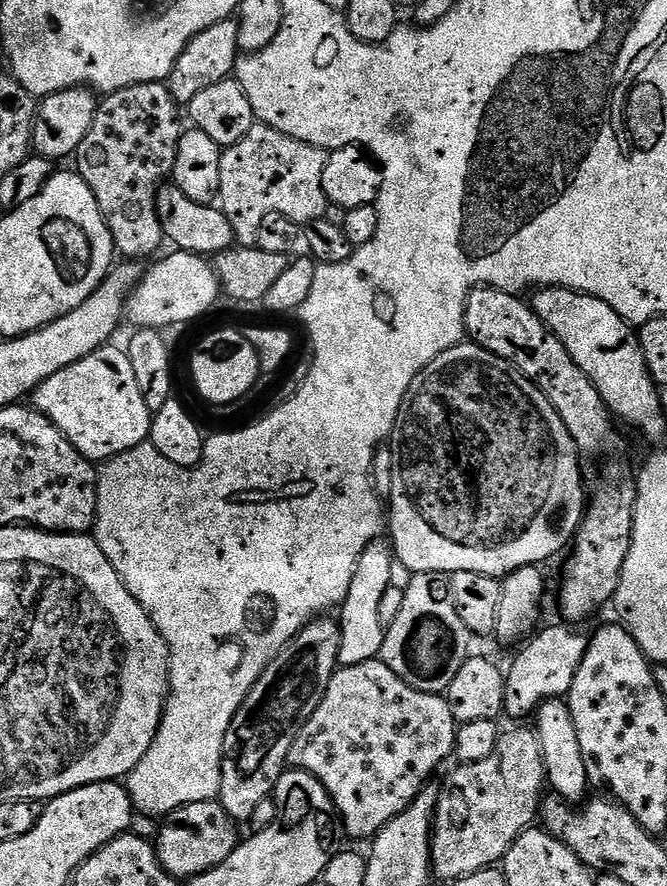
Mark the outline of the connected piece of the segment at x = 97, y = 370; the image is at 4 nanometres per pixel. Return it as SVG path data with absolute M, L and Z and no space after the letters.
M105 346L90 354L85 360L74 362L74 366L66 366L54 374L54 378L46 378L32 393L31 403L40 413L50 418L64 437L93 462L107 462L118 454L134 450L134 446L145 443L152 435L152 417L154 413L146 406L146 398L142 398L142 390L138 386L138 378L134 378L134 366L130 366L130 358L123 347Z

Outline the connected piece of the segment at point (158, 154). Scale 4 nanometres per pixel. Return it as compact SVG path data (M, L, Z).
M167 83L126 86L117 92L109 92L97 103L94 126L90 134L82 138L82 146L75 154L75 171L90 186L94 198L104 215L106 226L112 235L112 246L125 261L144 262L147 256L155 257L166 241L162 222L156 209L156 195L171 177L178 154L178 142L186 130L182 119L182 106L170 94Z

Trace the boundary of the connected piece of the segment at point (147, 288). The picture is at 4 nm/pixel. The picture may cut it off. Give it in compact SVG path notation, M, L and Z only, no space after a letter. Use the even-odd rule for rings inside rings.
M172 250L165 260L157 259L152 269L141 275L140 283L132 290L126 305L127 323L136 325L137 329L154 328L157 330L169 330L175 324L188 324L191 320L200 320L216 304L216 299L221 299L222 289L220 279L216 277L215 267L205 257L196 256L192 252L181 252Z

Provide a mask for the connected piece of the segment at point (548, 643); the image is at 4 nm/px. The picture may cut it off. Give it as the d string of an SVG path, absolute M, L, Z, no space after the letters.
M541 627L523 645L525 648L517 656L516 661L506 668L503 711L505 717L524 720L529 715L529 719L548 700L567 697L570 686L574 686L574 676L578 674L578 668L582 666L582 660L588 650L589 637L583 636L575 627L563 627Z

